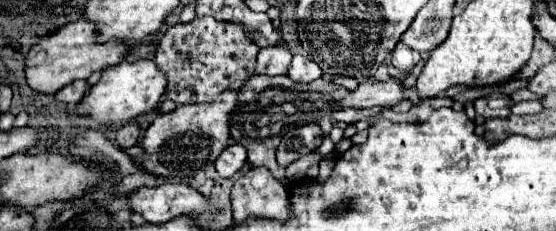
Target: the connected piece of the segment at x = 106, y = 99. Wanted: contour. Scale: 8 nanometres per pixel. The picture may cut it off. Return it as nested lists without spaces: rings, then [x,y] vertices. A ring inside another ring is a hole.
[[[139,58],[135,62],[123,60],[121,64],[103,70],[101,80],[91,86],[89,94],[83,98],[83,102],[79,102],[77,114],[93,116],[99,124],[127,124],[139,114],[159,108],[165,88],[167,76],[163,76],[161,68],[155,64],[153,58]]]

